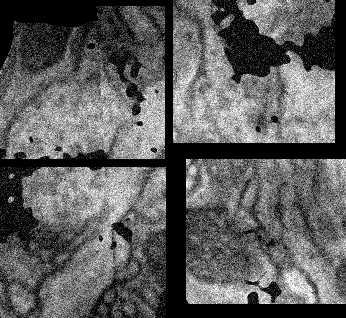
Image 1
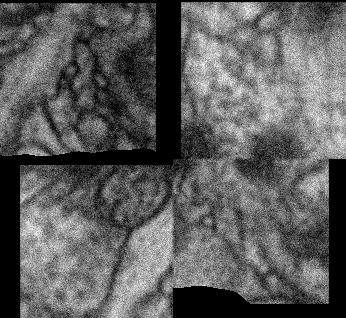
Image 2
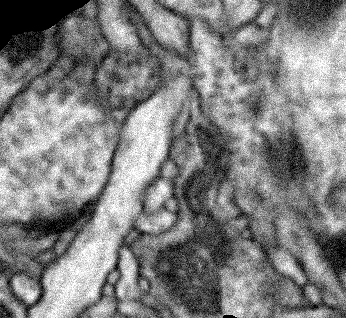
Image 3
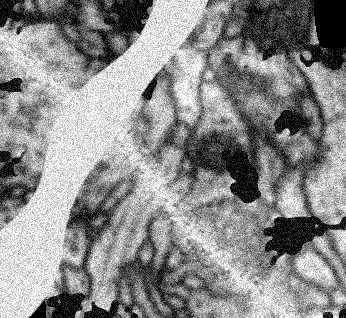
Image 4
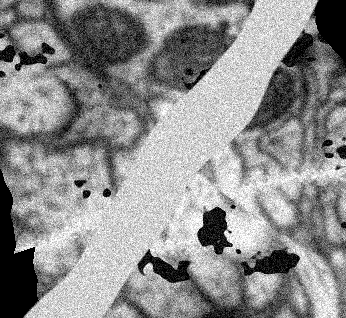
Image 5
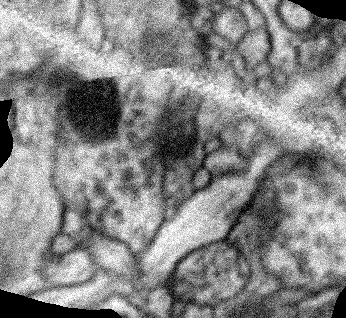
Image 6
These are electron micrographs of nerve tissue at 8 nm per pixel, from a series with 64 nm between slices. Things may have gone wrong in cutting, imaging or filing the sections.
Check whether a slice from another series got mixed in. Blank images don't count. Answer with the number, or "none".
5

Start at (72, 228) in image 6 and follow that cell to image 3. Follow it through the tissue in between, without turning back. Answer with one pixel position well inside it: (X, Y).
(266, 60)

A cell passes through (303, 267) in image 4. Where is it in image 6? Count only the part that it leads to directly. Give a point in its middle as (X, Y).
(62, 3)

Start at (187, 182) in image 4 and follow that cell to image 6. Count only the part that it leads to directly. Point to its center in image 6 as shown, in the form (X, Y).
(242, 136)

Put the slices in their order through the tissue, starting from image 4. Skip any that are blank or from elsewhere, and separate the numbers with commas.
4, 1, 3, 2, 6

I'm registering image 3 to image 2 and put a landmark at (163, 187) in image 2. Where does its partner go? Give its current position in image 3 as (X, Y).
(158, 69)

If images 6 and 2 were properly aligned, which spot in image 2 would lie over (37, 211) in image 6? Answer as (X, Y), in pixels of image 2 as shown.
(304, 44)

